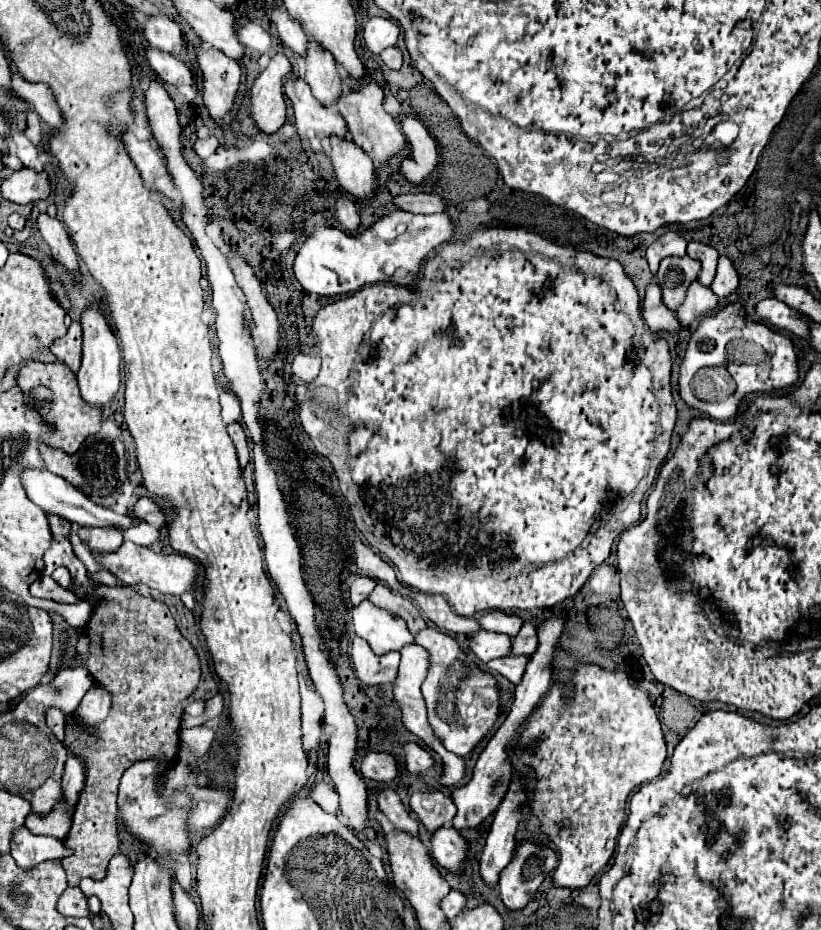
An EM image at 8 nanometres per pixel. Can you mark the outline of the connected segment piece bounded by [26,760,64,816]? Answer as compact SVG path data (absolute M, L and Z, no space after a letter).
M58 760L52 776L42 784L40 790L32 792L26 796L26 800L30 802L32 806L32 814L50 814L56 806L56 802L60 800L60 778L62 778L62 772L64 772L64 760Z

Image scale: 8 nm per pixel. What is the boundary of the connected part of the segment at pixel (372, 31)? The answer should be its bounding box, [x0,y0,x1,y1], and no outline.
[362,18,400,54]

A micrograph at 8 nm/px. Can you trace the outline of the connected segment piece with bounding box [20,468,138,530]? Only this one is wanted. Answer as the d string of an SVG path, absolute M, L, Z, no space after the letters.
M40 468L40 470L22 470L20 472L20 478L24 482L24 490L28 494L28 498L40 506L44 512L52 512L52 514L58 514L62 516L64 520L72 522L72 524L78 524L78 526L120 526L122 530L136 524L138 520L134 520L132 516L122 516L122 514L116 514L114 510L110 508L104 508L104 506L96 506L92 500L88 500L80 490L76 490L74 486L70 486L64 478Z

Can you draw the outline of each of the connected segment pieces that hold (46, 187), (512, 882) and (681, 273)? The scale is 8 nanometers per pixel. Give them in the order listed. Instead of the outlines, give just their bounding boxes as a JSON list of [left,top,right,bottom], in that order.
[[2,168,52,204],[500,842,556,910],[656,256,700,310]]

